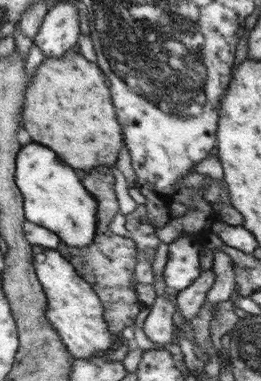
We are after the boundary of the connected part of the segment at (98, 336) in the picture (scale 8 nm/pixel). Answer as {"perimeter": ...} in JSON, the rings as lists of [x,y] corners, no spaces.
{"perimeter":[[[32,245],[36,274],[44,287],[47,317],[56,328],[73,358],[89,360],[108,354],[113,348],[115,335],[105,319],[104,305],[95,288],[82,277],[77,268],[57,249]]]}

